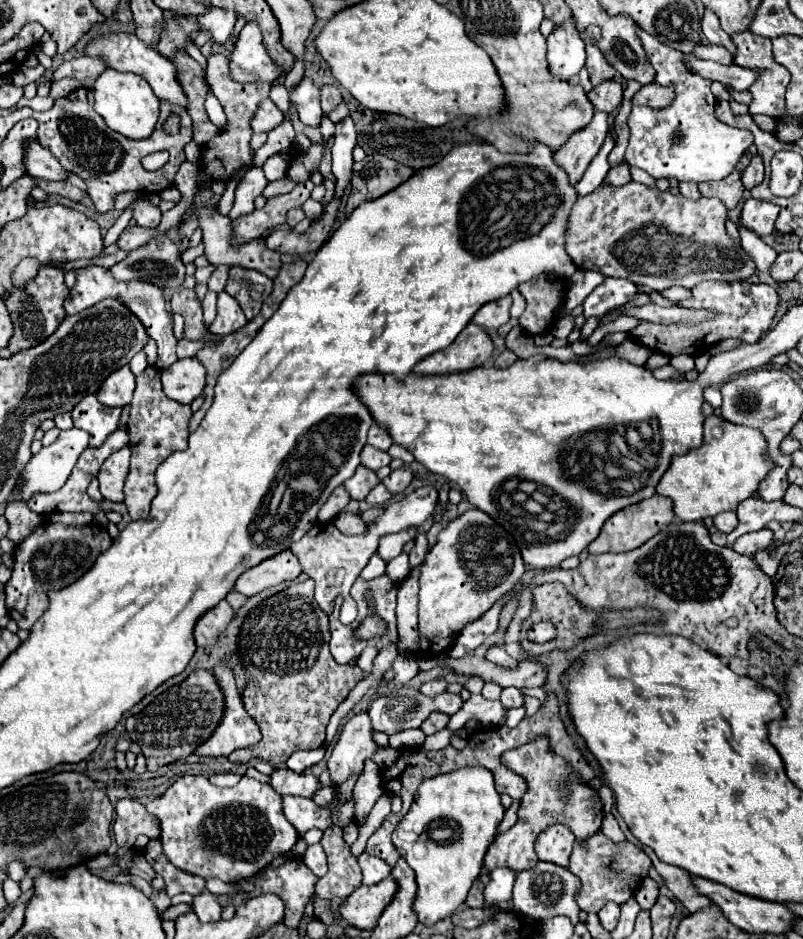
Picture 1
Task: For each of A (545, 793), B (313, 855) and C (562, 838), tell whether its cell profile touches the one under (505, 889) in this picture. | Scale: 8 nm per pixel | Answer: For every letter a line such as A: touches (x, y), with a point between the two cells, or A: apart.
A: touches (503, 867)
B: apart
C: apart

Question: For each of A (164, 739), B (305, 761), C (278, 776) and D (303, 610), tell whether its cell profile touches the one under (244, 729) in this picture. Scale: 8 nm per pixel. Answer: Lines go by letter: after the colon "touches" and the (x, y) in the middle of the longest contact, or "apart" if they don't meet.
A: touches (222, 709)
B: apart
C: apart
D: touches (256, 725)

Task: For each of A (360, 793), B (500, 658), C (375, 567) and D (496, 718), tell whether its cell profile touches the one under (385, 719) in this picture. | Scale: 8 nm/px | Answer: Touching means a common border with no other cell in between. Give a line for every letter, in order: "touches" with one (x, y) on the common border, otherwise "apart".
A: apart
B: apart
C: apart
D: touches (457, 711)

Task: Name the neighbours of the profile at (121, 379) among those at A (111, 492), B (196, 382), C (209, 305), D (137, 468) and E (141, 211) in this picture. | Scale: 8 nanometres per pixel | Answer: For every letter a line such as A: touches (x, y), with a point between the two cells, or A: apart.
A: apart
B: apart
C: apart
D: touches (134, 389)
E: apart

